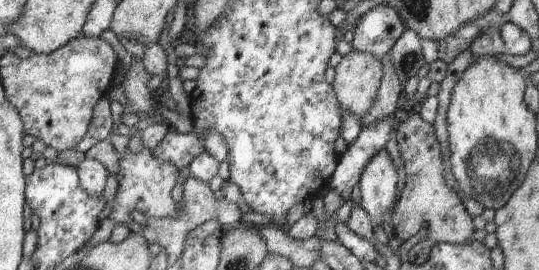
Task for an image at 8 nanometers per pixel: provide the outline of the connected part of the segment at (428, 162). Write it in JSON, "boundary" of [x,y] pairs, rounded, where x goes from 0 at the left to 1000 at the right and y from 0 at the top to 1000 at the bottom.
{"boundary":[[[777,419],[751,426],[737,463],[735,500],[737,537],[751,600],[755,674],[725,804],[731,874],[751,893],[788,856],[792,878],[807,900],[855,907],[872,893],[870,878],[883,852],[861,767],[859,730],[826,674],[822,633],[827,619],[822,607],[805,463],[785,448]]]}

